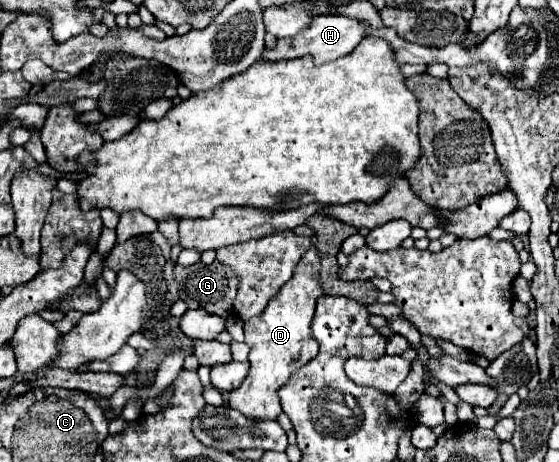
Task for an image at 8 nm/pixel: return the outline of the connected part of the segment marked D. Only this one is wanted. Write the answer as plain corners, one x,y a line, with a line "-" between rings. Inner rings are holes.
311,245
311,249
297,263
297,267
293,271
293,277
269,301
265,311
261,315
257,315
257,319
245,323
245,343
251,347
251,353
249,353
251,369
249,369
249,375
245,377
245,381
239,385
239,389
233,389
229,393
229,407
241,411
251,421
265,421
265,419
275,421
281,415
281,403
279,403
277,391
281,389
281,385
287,383
287,379
299,367
309,363
309,359
313,359
317,355
317,351
319,351
319,345
311,335
311,319
313,319
313,313
315,313
315,301
323,295
321,283
319,283
319,267
321,265
319,265
319,257
317,257
317,249
315,249
315,245
-
293,355
301,355
301,359
293,361

